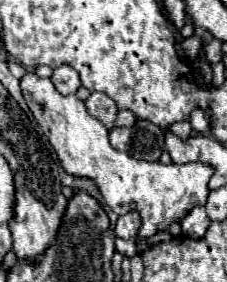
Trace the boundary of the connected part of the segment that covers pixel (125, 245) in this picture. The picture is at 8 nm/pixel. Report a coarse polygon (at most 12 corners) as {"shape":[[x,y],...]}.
{"shape":[[116,238],[116,250],[124,256],[136,254],[136,240]]}

